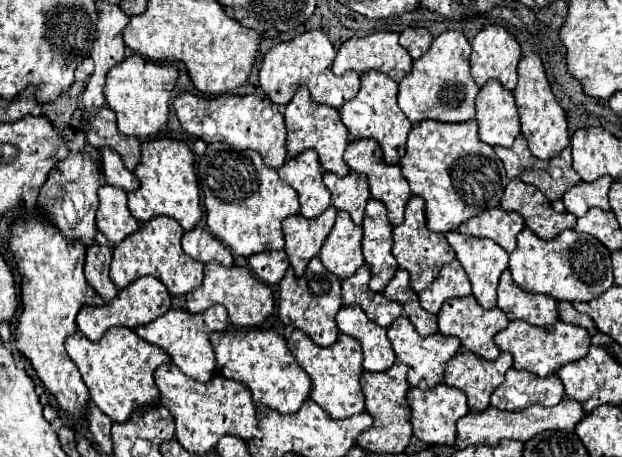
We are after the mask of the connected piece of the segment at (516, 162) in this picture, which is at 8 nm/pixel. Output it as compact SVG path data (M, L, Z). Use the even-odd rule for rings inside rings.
M519 136L519 138L515 138L515 142L513 142L511 148L501 148L501 146L497 146L497 148L495 148L495 154L501 158L509 180L521 178L525 184L531 184L531 186L535 186L537 190L541 190L549 202L559 200L561 194L565 194L565 190L569 190L571 186L575 186L575 184L581 182L579 174L577 174L577 172L573 170L573 166L571 166L571 150L569 150L569 148L565 148L559 156L555 156L555 158L551 158L551 160L547 160L547 162L541 162L539 158L535 158L535 156L529 152L527 142Z

